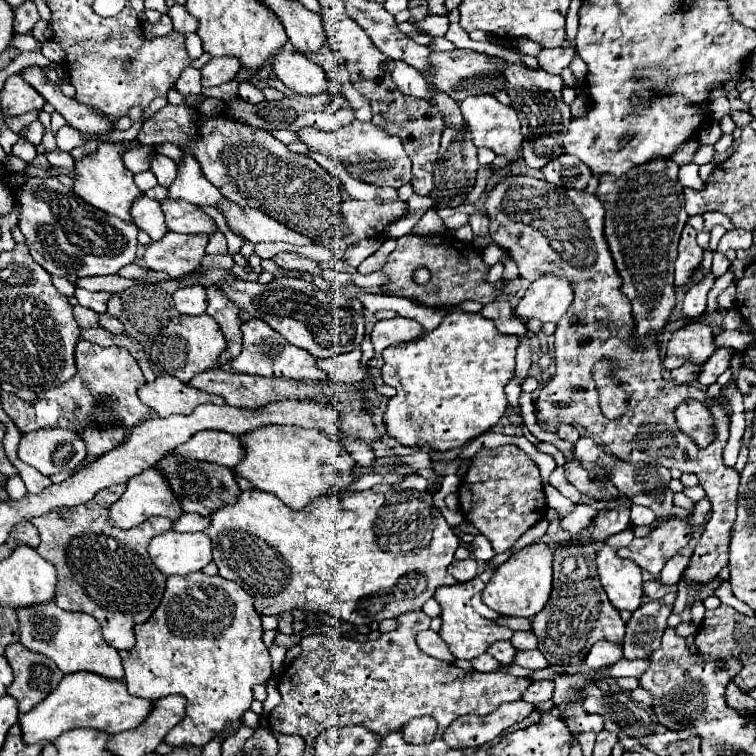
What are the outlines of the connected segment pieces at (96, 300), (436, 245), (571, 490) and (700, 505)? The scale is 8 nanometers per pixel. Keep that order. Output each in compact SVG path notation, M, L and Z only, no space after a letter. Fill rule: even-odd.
M75 288L75 296L77 296L81 306L91 308L91 310L95 310L99 314L107 310L107 302L111 298L109 292L89 292L89 290L83 290L83 288Z
M403 236L397 240L395 250L387 256L387 262L381 268L389 278L391 284L387 288L397 294L411 298L423 306L429 308L453 308L465 300L475 300L481 304L493 302L503 292L503 282L497 282L495 286L487 282L489 266L481 258L481 250L473 248L473 244L459 242L453 236ZM419 268L427 268L431 274L431 280L425 286L417 286L413 282L413 272Z
M556 467L550 474L549 481L561 494L570 499L574 504L580 502L581 493L565 478L564 467Z
M705 496L703 499L696 503L693 514L689 516L691 524L693 524L693 526L699 526L699 524L703 524L703 520L705 520L705 517L710 510L711 502L709 502L709 498Z

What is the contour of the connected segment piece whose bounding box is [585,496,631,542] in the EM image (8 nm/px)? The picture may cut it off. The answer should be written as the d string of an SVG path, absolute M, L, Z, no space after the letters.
M623 496L615 500L615 508L603 508L599 512L599 516L595 518L593 526L585 532L591 540L595 542L603 542L607 540L611 534L617 534L621 530L627 530L631 526L629 522L629 510L631 510L631 502Z

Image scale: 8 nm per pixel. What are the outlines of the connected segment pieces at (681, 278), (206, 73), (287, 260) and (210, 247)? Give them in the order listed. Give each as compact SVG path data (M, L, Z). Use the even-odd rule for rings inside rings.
M687 224L683 228L681 234L681 242L679 242L679 256L675 260L675 286L685 286L691 282L693 272L701 266L703 262L703 252L699 248L699 244L695 242L697 232Z
M223 56L223 60L211 58L201 68L201 84L203 86L219 86L223 82L235 80L237 72L239 72L239 64L235 64L235 60L225 58L225 56Z
M277 254L273 262L285 270L303 270L309 274L319 274L319 264L301 254Z
M221 230L215 232L215 236L211 236L209 244L207 244L207 254L227 254L227 242Z

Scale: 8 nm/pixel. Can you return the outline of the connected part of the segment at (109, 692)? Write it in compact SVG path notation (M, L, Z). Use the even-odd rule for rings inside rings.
M73 672L65 674L59 686L39 702L39 706L19 716L21 736L25 744L37 744L43 740L55 742L63 732L73 728L95 728L107 734L117 734L141 724L149 716L151 704L151 700L131 696L127 686L119 680L107 680L91 672Z

